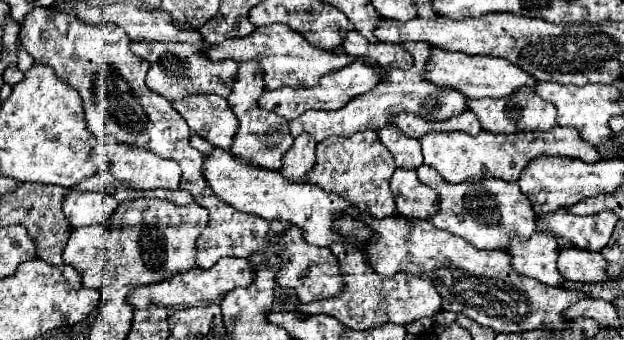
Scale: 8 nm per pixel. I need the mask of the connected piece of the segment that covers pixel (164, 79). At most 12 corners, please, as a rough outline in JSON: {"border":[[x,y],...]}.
{"border":[[132,42],[146,82],[166,100],[228,98],[234,82],[204,74],[204,44]]}

